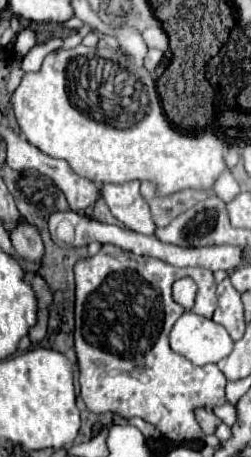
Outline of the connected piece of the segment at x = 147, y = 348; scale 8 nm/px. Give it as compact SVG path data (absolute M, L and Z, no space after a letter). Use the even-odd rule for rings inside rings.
M104 244L96 256L86 258L74 266L76 274L76 356L80 366L80 396L86 408L94 414L106 410L120 412L126 418L138 416L156 426L170 440L196 440L202 438L202 430L194 418L194 408L212 408L226 402L224 386L226 376L216 364L206 368L194 366L184 356L172 352L168 346L168 334L172 324L184 312L172 298L172 284L184 276L190 276L196 286L194 312L202 312L204 318L212 318L216 308L216 282L206 268L176 268L168 262L154 258L134 260L118 246ZM102 360L108 370L120 370L124 374L142 374L140 386L134 386L134 400L128 398L130 388L110 390L110 400L116 406L106 406L104 388L100 388L100 372L92 362Z

